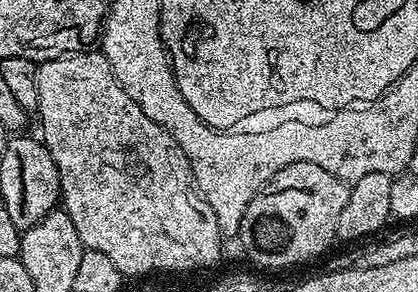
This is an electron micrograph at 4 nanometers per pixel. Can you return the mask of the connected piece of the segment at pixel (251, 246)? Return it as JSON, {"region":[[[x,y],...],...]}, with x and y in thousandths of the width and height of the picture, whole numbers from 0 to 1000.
{"region":[[[706,555],[667,582],[667,596],[658,596],[598,692],[577,753],[572,825],[586,846],[598,897],[624,918],[701,918],[773,873],[806,822],[811,733],[821,733],[821,705],[830,705],[835,647],[828,620],[801,610],[801,596],[782,596],[782,582],[773,582],[773,568],[754,568],[754,555]]]}

